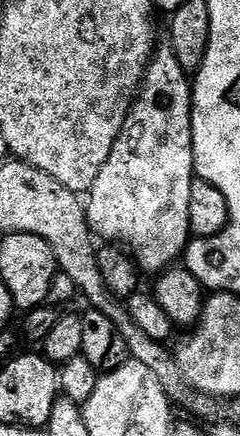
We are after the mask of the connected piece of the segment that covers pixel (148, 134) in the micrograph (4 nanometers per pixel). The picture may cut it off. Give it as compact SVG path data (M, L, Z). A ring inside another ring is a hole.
M169 44L159 45L146 68L146 74L142 77L142 88L138 97L130 105L124 128L84 202L90 231L103 243L117 244L125 248L137 262L139 271L146 273L147 270L151 276L171 269L185 255L186 245L192 241L188 199L192 196L192 184L196 180L192 140L193 115L194 91L191 75L180 64L180 60L176 60Z

